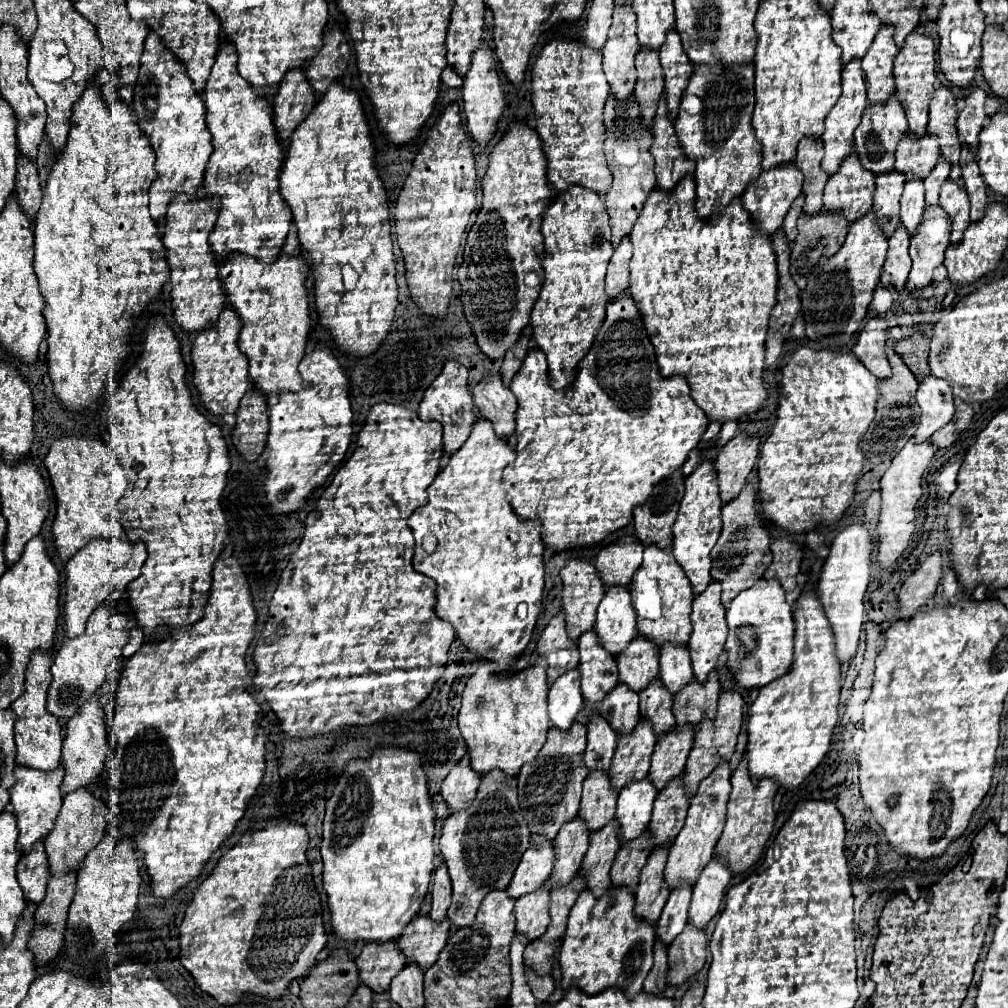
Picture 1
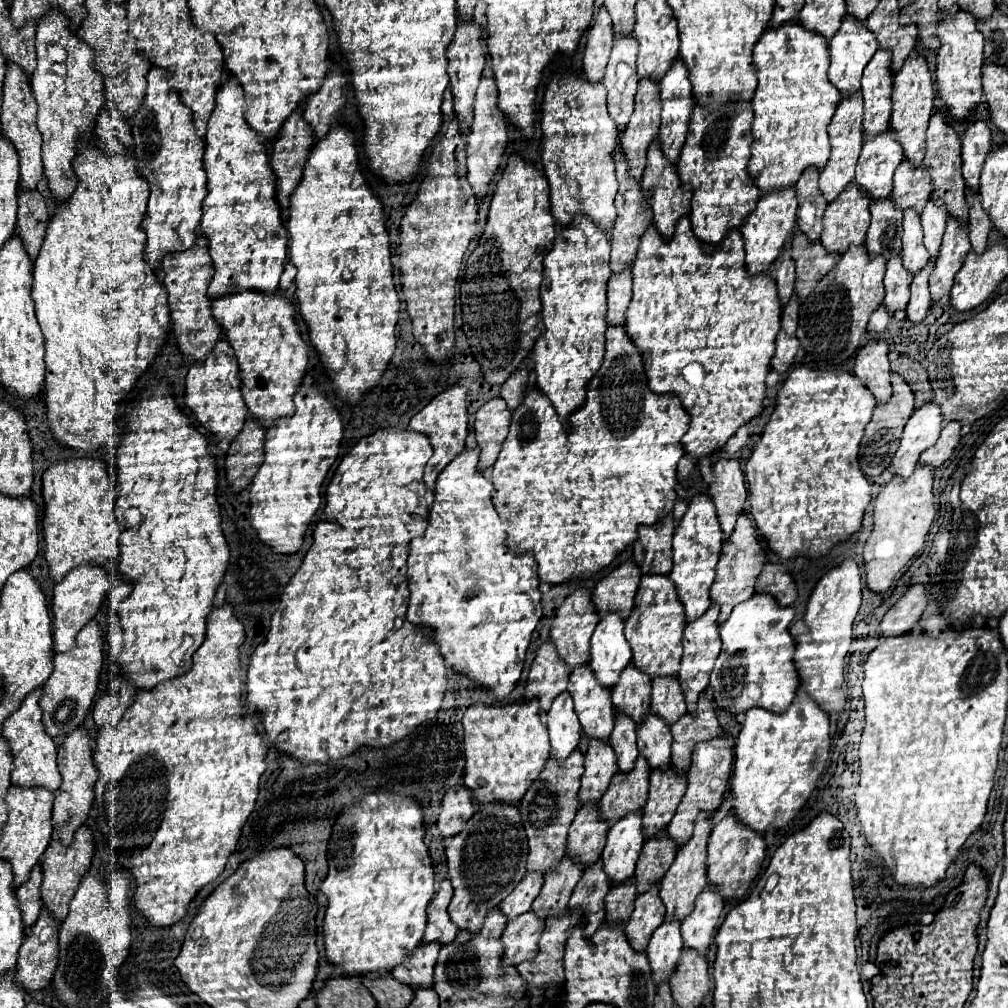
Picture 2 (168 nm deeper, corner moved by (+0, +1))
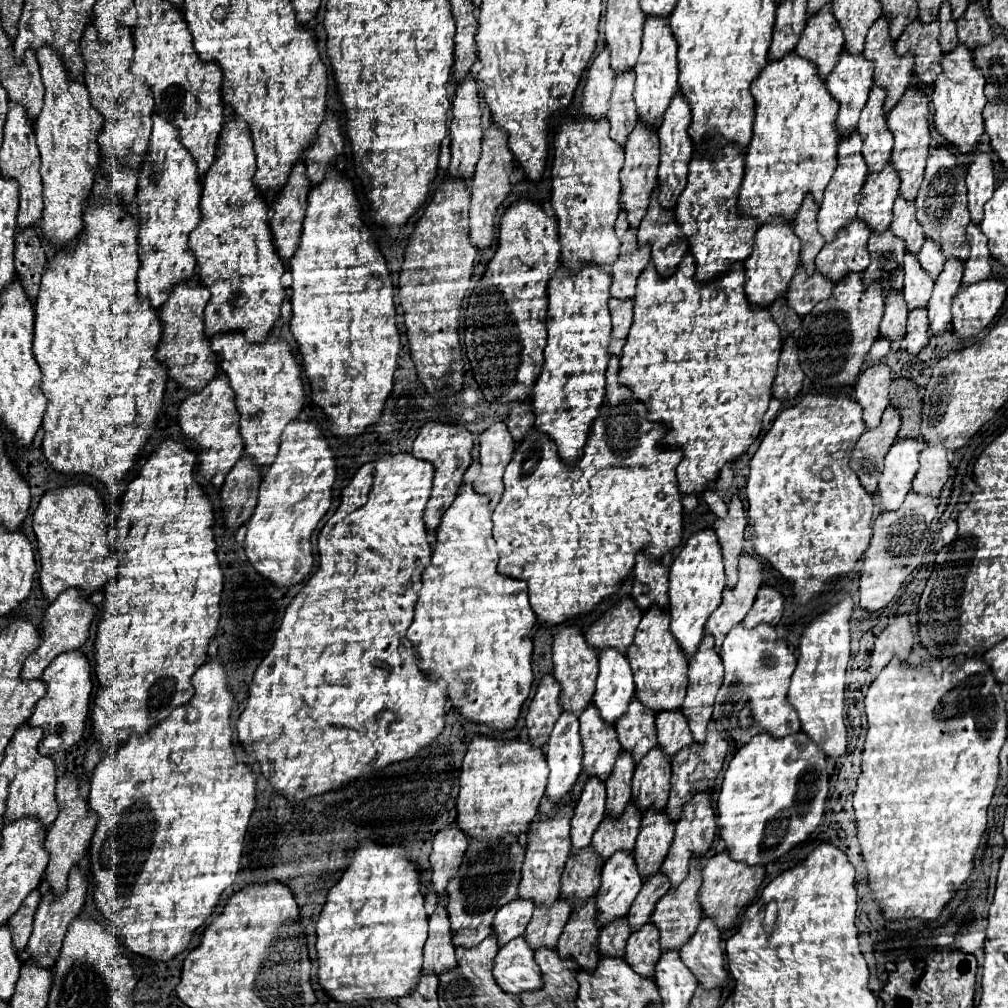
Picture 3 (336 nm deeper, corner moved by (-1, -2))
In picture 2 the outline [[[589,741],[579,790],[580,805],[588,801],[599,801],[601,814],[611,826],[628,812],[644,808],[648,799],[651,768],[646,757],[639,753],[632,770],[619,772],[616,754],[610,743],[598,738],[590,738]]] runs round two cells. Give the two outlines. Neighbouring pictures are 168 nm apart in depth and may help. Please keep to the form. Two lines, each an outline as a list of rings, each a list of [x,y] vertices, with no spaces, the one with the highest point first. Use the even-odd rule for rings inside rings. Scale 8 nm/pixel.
[[[590,738],[589,741],[579,790],[580,805],[588,801],[600,801],[613,774],[619,772],[616,754],[610,743],[598,738]]]
[[[640,753],[632,770],[613,774],[610,785],[599,801],[601,814],[610,826],[628,812],[644,808],[648,799],[650,774],[650,765]]]

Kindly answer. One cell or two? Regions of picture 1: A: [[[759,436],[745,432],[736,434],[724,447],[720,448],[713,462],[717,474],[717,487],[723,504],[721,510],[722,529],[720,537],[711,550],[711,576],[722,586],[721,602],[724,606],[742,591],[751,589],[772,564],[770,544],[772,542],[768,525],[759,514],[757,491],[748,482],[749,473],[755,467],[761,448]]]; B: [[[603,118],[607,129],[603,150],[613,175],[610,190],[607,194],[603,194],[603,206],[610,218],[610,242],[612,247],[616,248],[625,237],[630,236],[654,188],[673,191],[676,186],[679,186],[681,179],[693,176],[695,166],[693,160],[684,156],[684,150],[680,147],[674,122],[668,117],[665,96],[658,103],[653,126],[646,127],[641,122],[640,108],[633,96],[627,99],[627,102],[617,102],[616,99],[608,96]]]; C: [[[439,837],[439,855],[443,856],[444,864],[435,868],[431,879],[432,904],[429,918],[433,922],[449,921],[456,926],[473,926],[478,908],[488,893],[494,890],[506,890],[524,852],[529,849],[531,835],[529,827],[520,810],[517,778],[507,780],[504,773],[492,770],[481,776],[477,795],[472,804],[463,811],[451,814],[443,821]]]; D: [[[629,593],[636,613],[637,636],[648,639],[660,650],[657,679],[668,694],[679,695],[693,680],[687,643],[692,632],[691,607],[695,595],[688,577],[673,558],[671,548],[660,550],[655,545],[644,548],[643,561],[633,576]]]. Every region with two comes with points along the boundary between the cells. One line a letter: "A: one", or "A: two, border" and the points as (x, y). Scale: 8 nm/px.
A: two, border (747, 482), (732, 500), (723, 504)
B: two, border (653, 126), (649, 153), (654, 160), (657, 187)
C: two, border (444, 863), (451, 885), (451, 900), (446, 911), (447, 917)
D: two, border (686, 646), (665, 644), (658, 647)

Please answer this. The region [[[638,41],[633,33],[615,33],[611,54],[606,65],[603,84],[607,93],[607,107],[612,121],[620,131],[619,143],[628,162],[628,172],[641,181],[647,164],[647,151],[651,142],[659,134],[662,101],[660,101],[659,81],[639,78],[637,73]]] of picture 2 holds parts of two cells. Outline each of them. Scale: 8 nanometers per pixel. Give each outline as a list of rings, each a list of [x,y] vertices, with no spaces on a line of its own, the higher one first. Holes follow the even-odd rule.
[[[615,33],[603,84],[607,93],[608,112],[620,132],[626,129],[635,106],[639,81],[638,52],[638,41],[633,33]]]
[[[639,78],[633,114],[618,141],[628,162],[628,172],[637,181],[643,176],[649,145],[659,134],[661,110],[659,81]]]

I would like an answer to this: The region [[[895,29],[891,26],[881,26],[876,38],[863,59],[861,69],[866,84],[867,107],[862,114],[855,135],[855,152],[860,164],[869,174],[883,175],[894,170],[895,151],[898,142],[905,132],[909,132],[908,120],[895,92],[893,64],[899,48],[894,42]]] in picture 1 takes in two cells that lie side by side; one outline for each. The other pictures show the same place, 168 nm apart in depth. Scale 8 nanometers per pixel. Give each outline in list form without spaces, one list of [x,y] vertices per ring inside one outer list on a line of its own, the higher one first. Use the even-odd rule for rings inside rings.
[[[881,26],[865,57],[861,59],[867,105],[887,103],[895,92],[893,64],[899,48],[894,42],[894,32],[894,27]]]
[[[895,94],[888,99],[887,103],[867,105],[860,125],[854,132],[855,152],[864,170],[875,175],[887,174],[894,170],[895,151],[905,132],[909,132],[907,116]]]

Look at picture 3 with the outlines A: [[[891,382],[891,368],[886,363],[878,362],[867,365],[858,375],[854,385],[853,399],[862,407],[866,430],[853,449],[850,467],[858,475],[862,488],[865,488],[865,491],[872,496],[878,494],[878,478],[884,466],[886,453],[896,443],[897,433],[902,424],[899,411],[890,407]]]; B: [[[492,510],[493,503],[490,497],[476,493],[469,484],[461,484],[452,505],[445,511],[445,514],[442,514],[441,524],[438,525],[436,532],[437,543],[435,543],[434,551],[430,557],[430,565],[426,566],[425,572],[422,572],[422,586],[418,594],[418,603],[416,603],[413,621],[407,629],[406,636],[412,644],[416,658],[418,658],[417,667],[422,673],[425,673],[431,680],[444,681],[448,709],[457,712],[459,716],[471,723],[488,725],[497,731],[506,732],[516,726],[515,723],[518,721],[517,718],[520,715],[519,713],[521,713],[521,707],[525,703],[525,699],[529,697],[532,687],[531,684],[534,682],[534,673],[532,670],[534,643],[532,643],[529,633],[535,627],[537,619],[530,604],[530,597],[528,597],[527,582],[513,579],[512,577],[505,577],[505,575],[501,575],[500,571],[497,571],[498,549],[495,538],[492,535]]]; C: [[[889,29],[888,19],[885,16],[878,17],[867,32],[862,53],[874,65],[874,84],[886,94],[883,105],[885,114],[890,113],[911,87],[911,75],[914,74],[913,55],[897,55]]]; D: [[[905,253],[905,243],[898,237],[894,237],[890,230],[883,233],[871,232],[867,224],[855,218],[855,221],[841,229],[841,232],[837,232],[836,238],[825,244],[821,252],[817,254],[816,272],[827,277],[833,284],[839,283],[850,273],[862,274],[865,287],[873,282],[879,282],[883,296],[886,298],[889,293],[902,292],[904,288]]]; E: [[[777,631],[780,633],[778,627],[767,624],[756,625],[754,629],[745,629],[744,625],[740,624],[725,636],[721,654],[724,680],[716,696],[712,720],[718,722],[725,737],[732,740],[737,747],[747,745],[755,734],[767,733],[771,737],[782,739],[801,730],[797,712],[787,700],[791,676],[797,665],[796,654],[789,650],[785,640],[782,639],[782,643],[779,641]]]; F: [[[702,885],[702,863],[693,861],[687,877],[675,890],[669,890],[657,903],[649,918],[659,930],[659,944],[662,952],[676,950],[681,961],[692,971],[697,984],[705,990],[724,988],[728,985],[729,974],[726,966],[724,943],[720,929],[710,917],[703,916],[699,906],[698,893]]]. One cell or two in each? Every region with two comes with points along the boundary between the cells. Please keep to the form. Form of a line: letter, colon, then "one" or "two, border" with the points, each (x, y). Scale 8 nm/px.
A: two, border (889, 405), (882, 413), (879, 423), (866, 430)
B: one
C: one
D: two, border (871, 232), (866, 243), (869, 263), (862, 274)
E: one
F: two, border (704, 916), (692, 934), (679, 951)

